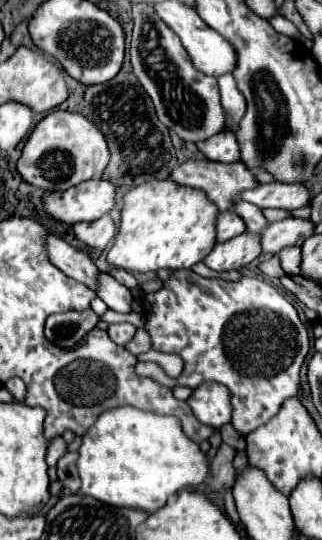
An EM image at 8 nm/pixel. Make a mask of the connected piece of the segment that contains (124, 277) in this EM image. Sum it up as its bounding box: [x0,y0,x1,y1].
[111,269,139,289]

